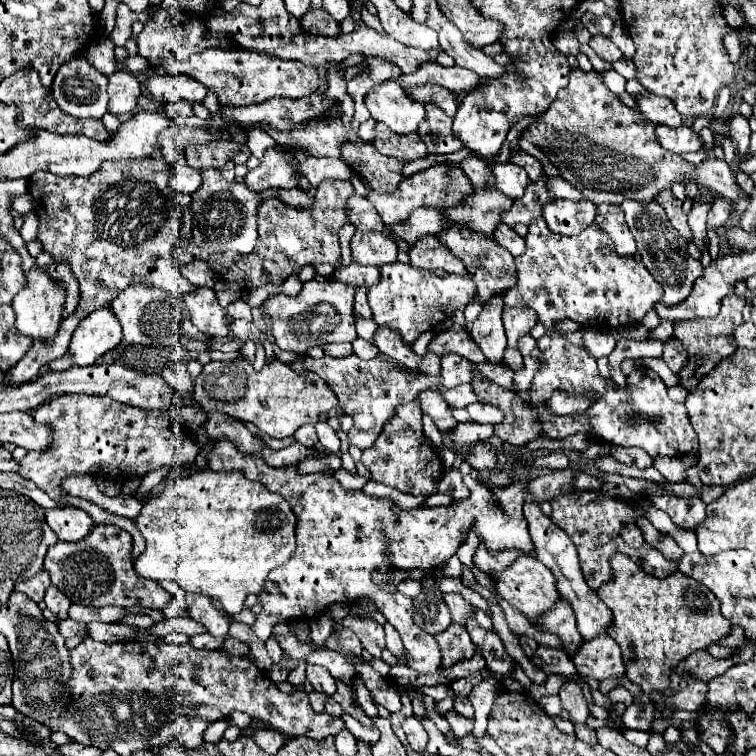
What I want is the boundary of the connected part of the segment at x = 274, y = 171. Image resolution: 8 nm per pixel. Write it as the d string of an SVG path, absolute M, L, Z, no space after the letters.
M268 148L264 152L260 166L256 170L250 170L244 176L244 184L252 192L264 192L272 186L298 188L300 178L302 176L300 176L296 164L290 158L286 158L284 152L276 152L274 148Z

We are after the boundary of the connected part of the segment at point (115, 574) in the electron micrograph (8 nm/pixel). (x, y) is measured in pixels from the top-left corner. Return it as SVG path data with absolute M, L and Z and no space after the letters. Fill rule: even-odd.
M96 524L94 530L80 542L56 542L48 548L44 558L44 570L50 574L52 584L64 592L70 602L102 608L102 606L140 606L140 608L158 608L164 610L170 602L170 594L158 586L158 582L150 582L140 578L136 570L132 570L130 562L132 552L132 536L110 524Z

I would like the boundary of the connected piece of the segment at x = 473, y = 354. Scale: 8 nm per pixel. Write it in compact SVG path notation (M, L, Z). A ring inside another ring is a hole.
M452 326L450 330L438 334L438 340L432 340L428 350L438 354L438 356L454 352L454 354L458 354L474 364L486 362L486 356L480 352L476 342L472 338L468 338L468 330L460 328L460 326Z

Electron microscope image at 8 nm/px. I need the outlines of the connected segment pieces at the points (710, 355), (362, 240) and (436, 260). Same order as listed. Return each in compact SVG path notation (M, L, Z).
M732 292L722 300L722 308L720 314L714 318L696 318L696 320L686 320L686 322L676 322L674 328L674 336L682 342L682 346L688 352L688 364L682 368L682 372L678 374L682 380L682 386L686 386L688 390L696 388L700 376L708 374L720 360L724 360L726 356L730 356L736 350L736 342L732 338L732 330L734 326L742 324L742 308L744 308L746 300L744 296L734 296Z
M356 230L352 240L352 260L358 264L372 264L384 266L396 262L396 244L382 232L360 232Z
M420 236L420 240L414 242L414 246L408 252L410 264L414 268L426 268L426 270L444 270L448 274L466 274L466 268L456 256L452 256L438 240L436 236Z

